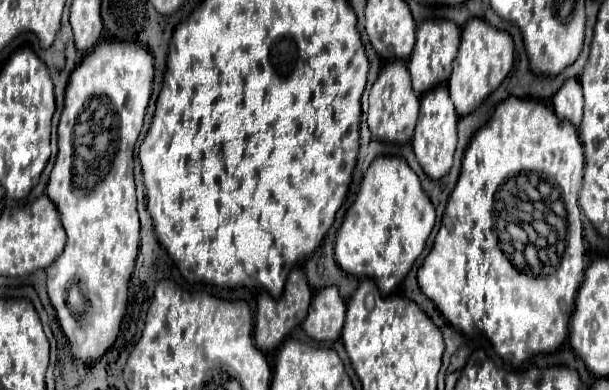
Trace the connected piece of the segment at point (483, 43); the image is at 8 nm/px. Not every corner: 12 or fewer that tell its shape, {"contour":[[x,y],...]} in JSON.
{"contour":[[482,18],[462,28],[448,90],[476,110],[514,64],[512,36]]}

